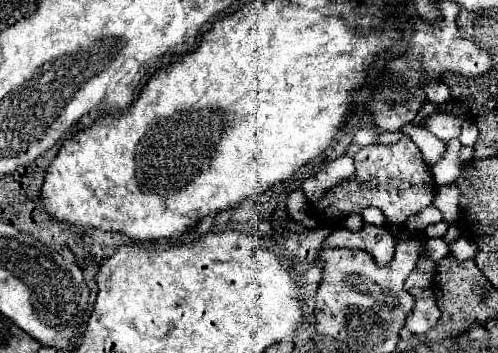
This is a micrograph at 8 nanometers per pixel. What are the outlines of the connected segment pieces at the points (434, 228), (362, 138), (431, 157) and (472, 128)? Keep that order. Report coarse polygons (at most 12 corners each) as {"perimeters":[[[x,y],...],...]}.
{"perimeters":[[[442,220],[425,229],[429,238],[441,238],[451,224]],[[377,128],[359,130],[353,144],[359,148],[377,142]],[[405,126],[403,132],[419,146],[429,166],[447,148],[437,136],[421,126]],[[471,120],[463,122],[463,146],[473,146],[479,138],[479,128]]]}

